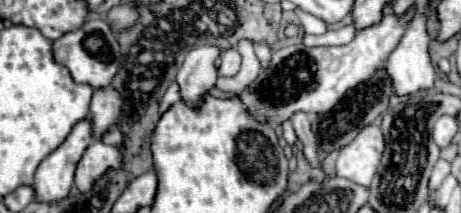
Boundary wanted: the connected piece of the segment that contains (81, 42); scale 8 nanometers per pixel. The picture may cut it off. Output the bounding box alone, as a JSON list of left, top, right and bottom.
[53,16,121,90]

